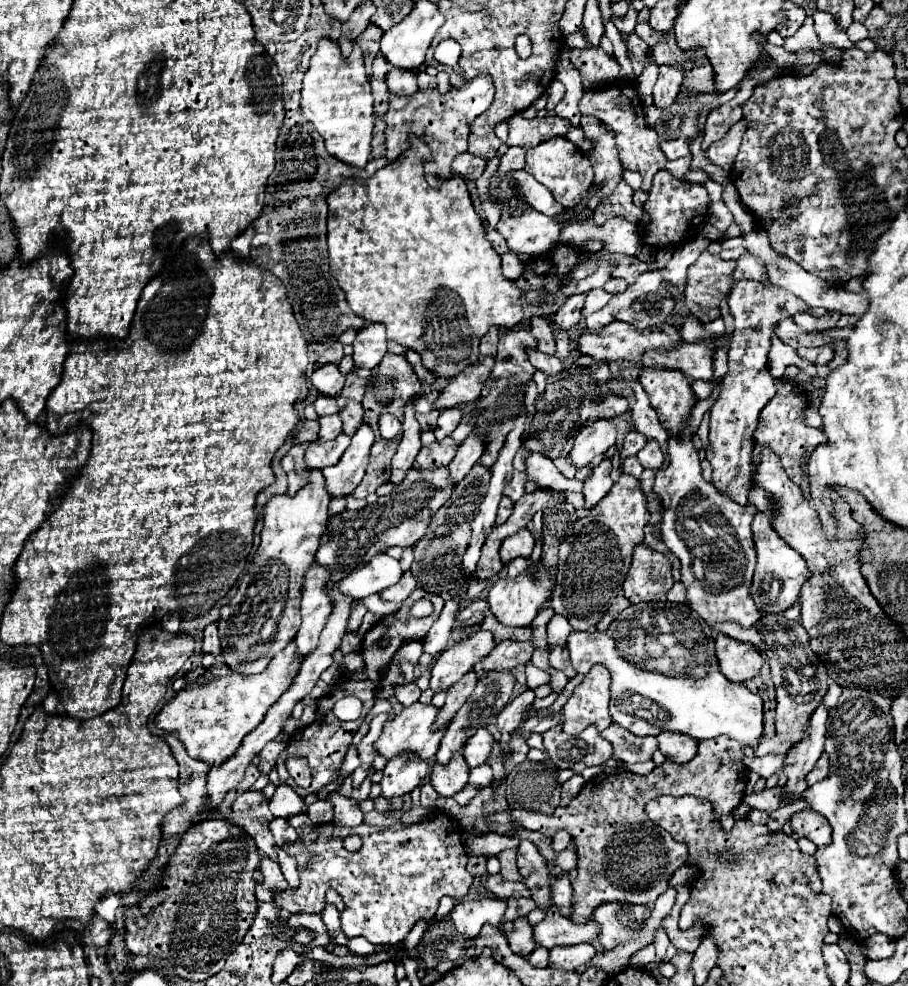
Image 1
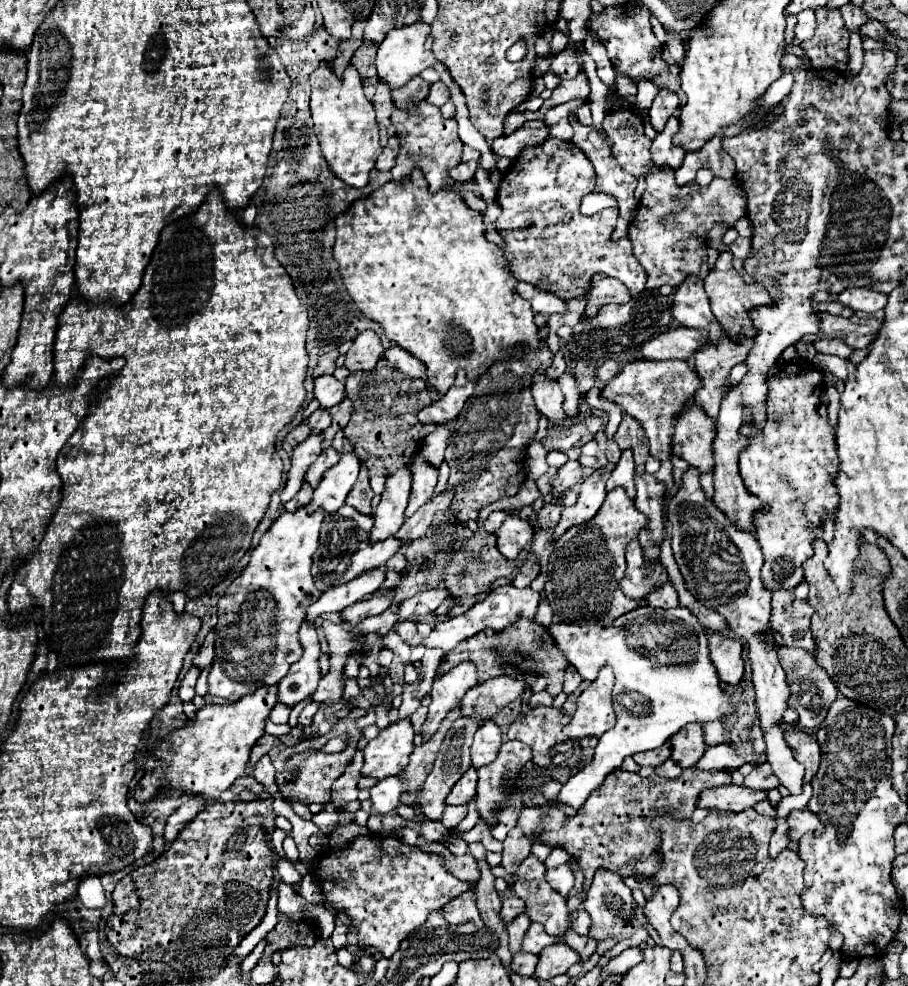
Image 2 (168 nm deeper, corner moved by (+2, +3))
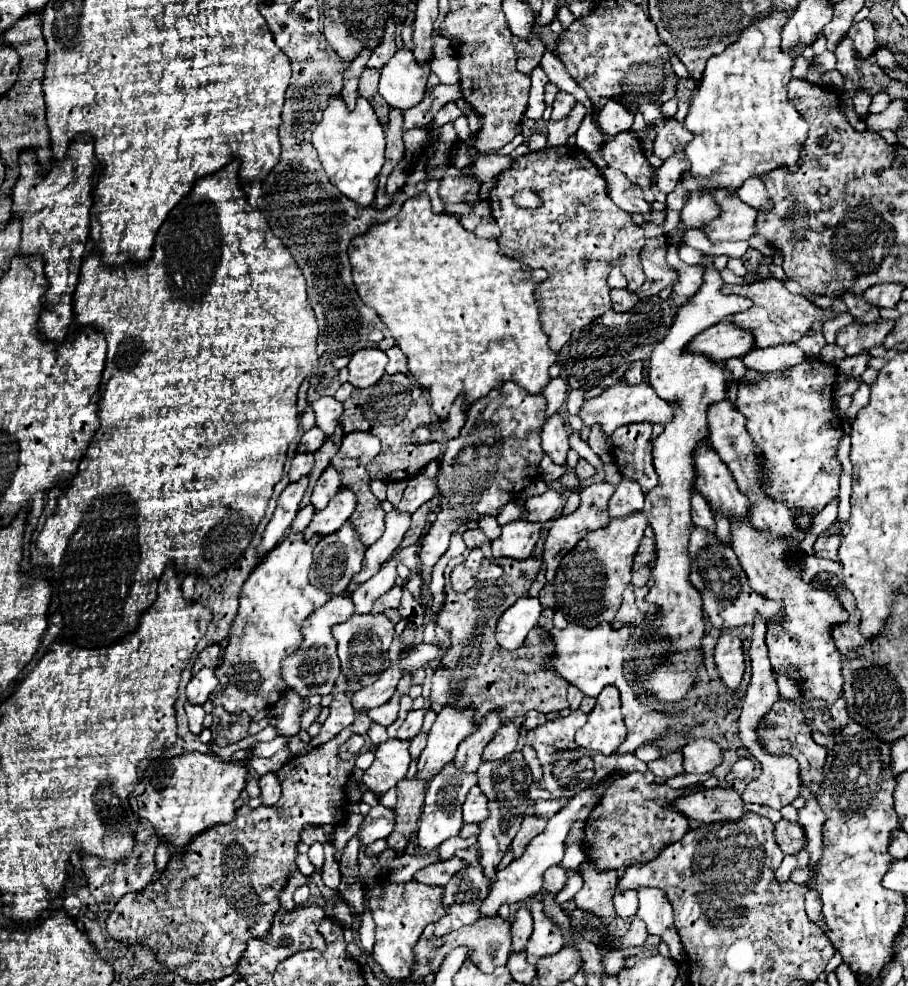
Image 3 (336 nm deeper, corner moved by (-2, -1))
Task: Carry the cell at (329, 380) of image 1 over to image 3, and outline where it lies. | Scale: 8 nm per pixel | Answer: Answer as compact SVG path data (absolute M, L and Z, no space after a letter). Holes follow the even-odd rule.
M324 396L316 402L312 402L312 410L316 414L316 426L324 432L326 438L330 438L336 430L338 418L342 414L342 404L338 400L334 400L332 396Z

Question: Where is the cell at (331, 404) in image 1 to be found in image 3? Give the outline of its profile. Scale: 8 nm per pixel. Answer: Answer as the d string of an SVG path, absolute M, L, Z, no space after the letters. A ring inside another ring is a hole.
M312 428L308 432L304 432L304 436L300 438L298 446L296 446L296 452L316 452L322 444L324 444L324 434L318 430L318 428Z

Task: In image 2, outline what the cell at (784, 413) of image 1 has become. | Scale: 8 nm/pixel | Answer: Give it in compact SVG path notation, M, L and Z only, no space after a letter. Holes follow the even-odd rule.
M788 362L768 382L768 420L764 430L758 434L744 430L752 436L740 454L744 486L754 496L766 496L764 508L754 514L754 524L764 554L762 582L768 592L794 590L804 580L802 560L814 554L812 542L820 532L824 514L836 508L838 496L832 474L836 472L838 454L834 428L818 414L822 382L822 372L818 372L812 362Z

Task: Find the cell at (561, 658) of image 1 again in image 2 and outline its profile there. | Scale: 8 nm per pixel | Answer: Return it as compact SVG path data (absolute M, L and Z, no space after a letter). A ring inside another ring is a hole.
M568 664L568 668L564 670L564 692L572 694L580 682L582 682L582 676L576 672L576 668L572 668L572 664Z

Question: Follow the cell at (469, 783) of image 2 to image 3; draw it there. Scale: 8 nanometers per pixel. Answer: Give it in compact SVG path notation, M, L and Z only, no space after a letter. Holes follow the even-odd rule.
M474 786L468 792L468 798L466 798L462 810L464 810L464 822L480 824L488 818L488 798L480 792L478 786Z

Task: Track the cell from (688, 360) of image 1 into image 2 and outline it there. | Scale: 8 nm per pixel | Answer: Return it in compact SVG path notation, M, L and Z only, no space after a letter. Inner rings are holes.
M632 360L620 368L620 372L602 388L602 396L620 404L626 414L636 418L646 432L650 444L650 456L660 460L660 470L654 472L656 480L668 488L668 498L672 496L676 482L672 478L672 464L670 464L670 438L672 438L672 424L674 416L682 410L682 404L700 388L702 380L684 360L664 360L664 362L646 362L646 360Z

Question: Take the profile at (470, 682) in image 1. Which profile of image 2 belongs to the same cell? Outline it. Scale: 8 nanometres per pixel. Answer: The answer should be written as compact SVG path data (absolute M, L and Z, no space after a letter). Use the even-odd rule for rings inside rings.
M456 706L456 708L452 708L448 712L448 716L442 720L440 728L434 732L434 736L430 740L422 742L420 746L414 746L414 752L410 754L408 768L404 768L404 772L402 772L402 776L408 780L408 788L410 790L418 790L424 784L424 780L426 780L428 772L432 770L434 760L436 760L438 748L440 748L446 732L448 732L448 728L452 726L452 722L456 718L460 718L460 706Z

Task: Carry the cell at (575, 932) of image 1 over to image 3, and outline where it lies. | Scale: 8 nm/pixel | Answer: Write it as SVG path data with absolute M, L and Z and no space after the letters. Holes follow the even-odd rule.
M530 898L526 902L530 902L530 910L534 916L534 932L526 946L526 960L528 960L528 964L534 966L540 958L560 950L564 946L564 940L562 940L560 928L554 926L548 920L548 916L544 914L542 902L538 902L536 898Z

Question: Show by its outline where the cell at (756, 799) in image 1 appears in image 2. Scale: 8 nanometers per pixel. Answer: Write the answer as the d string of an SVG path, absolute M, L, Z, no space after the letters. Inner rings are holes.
M720 786L712 790L704 790L700 794L700 806L708 810L718 810L718 812L742 812L744 808L752 808L758 802L768 800L768 794L764 790L752 790L746 786Z

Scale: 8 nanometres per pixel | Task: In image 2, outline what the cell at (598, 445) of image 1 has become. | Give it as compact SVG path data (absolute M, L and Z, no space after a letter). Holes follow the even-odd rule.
M568 460L558 470L558 476L554 478L554 492L560 494L560 492L572 488L576 482L582 480L582 472L584 472L584 466L578 460Z

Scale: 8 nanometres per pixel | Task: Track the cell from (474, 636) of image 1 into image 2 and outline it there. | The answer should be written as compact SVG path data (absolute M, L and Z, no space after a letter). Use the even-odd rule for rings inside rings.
M464 660L458 666L454 666L452 670L448 670L446 674L438 676L432 684L432 692L430 692L430 712L428 718L422 726L422 736L424 740L428 740L436 728L440 726L440 720L448 714L448 710L452 710L464 696L464 692L468 688L474 686L474 682L478 680L476 676L476 666L472 660Z

